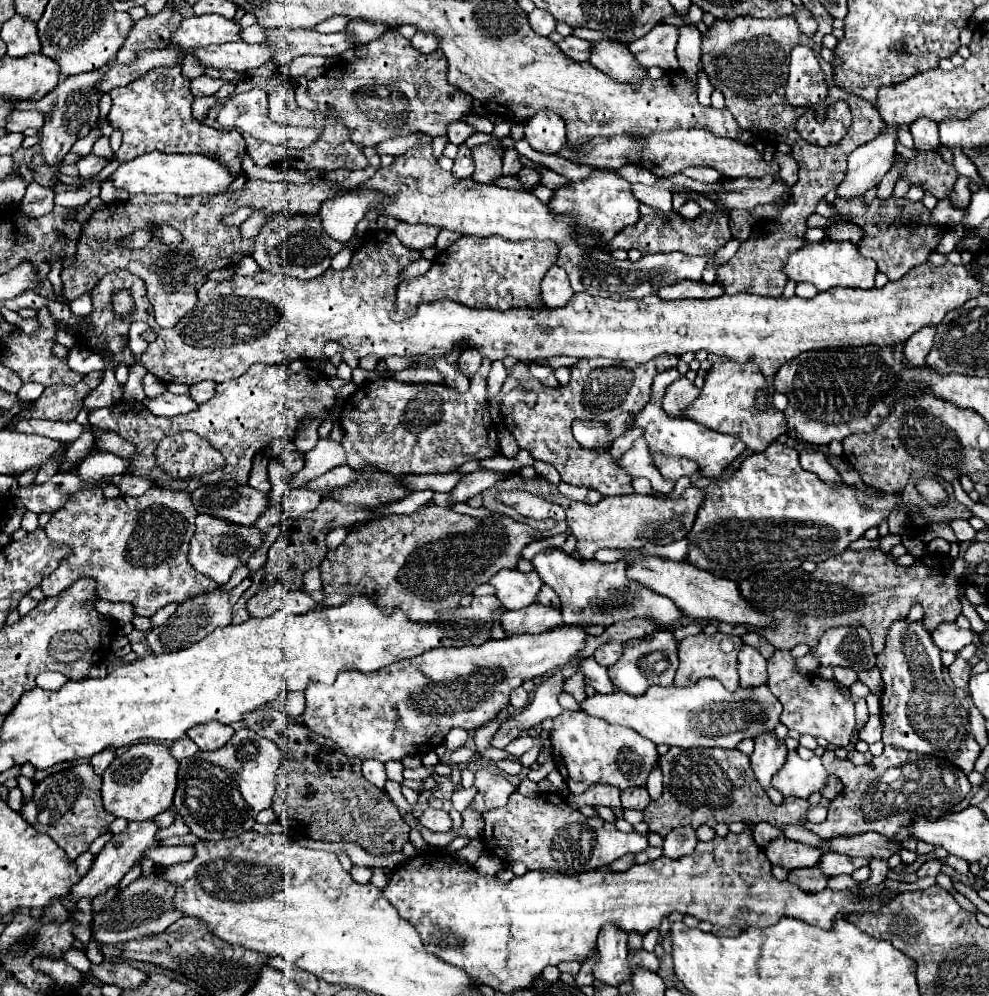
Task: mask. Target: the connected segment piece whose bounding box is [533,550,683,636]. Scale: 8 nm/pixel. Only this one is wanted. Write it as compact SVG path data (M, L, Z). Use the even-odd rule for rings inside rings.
M553 550L549 554L539 552L533 558L533 566L541 580L561 598L563 624L587 622L587 632L595 636L599 636L607 626L635 616L651 616L661 630L675 630L681 626L679 616L683 616L683 612L677 608L677 604L673 604L673 600L659 596L657 592L653 594L649 588L643 588L627 578L625 570L629 568L629 562L619 560L613 564L601 564L597 560L577 560L571 554Z

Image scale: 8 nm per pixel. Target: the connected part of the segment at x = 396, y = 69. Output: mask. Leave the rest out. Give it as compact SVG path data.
M389 30L379 40L373 40L365 46L357 46L353 62L345 62L339 58L321 76L309 80L307 92L311 100L317 104L315 132L319 134L327 118L335 116L349 128L353 142L361 148L375 146L379 140L389 140L391 136L399 136L399 132L427 132L433 138L445 136L449 122L461 120L471 112L473 98L451 86L447 78L441 74L447 74L447 60L441 50L431 54L421 54L415 48L411 48L411 42L403 38L397 30Z

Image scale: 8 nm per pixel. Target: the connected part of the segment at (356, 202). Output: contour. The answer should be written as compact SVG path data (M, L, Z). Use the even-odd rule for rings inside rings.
M365 188L361 192L349 192L347 196L327 200L319 210L319 218L327 236L347 244L355 236L357 222L367 214L369 204L377 198L379 194L375 190Z

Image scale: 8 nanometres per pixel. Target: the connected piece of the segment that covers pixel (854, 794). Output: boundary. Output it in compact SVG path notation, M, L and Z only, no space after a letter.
M885 746L885 752L865 766L839 760L833 750L825 750L821 760L829 774L837 776L845 786L845 794L831 800L829 814L823 824L803 824L807 830L825 840L863 832L879 832L891 840L901 826L911 822L913 816L939 818L945 812L941 808L959 804L971 790L967 774L963 774L961 768L955 768L955 764L947 764L947 760L937 756L923 756L895 746Z

